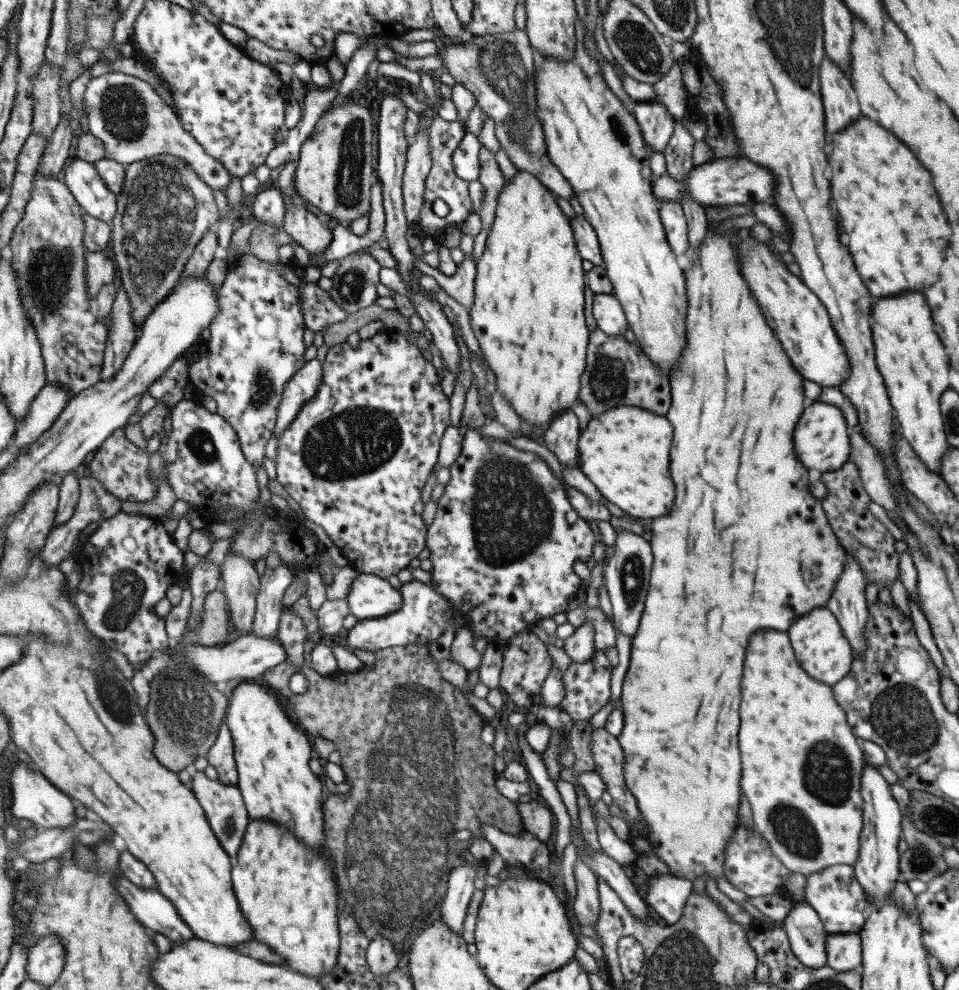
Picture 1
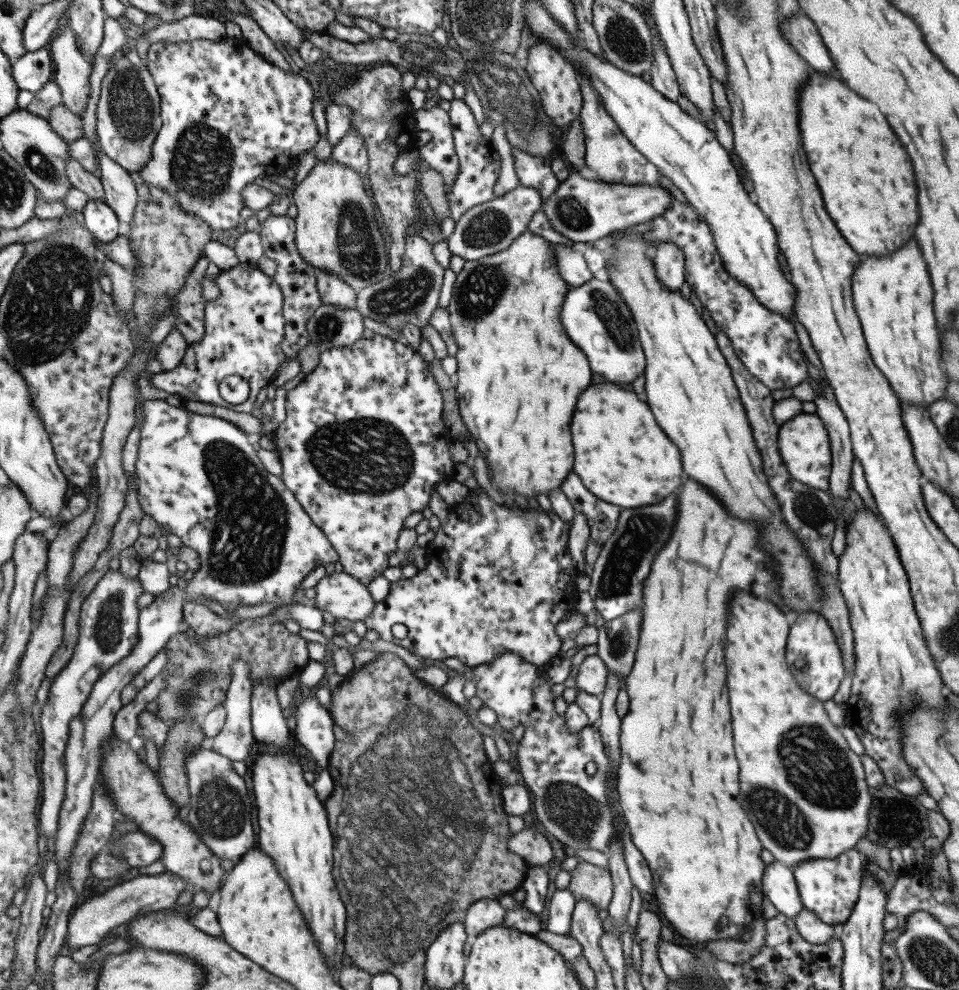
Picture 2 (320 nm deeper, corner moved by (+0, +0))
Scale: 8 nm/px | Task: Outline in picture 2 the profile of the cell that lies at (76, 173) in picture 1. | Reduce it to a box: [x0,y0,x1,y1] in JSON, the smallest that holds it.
[81,198,122,243]

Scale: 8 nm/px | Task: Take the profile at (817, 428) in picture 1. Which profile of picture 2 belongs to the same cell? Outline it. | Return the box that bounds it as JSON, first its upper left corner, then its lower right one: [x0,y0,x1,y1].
[776,414,831,490]

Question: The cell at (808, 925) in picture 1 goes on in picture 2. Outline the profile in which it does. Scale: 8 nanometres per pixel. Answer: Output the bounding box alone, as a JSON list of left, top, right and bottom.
[762,859,803,922]

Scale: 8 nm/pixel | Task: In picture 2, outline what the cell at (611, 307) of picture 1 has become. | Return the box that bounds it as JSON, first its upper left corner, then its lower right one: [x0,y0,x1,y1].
[559,277,645,386]

